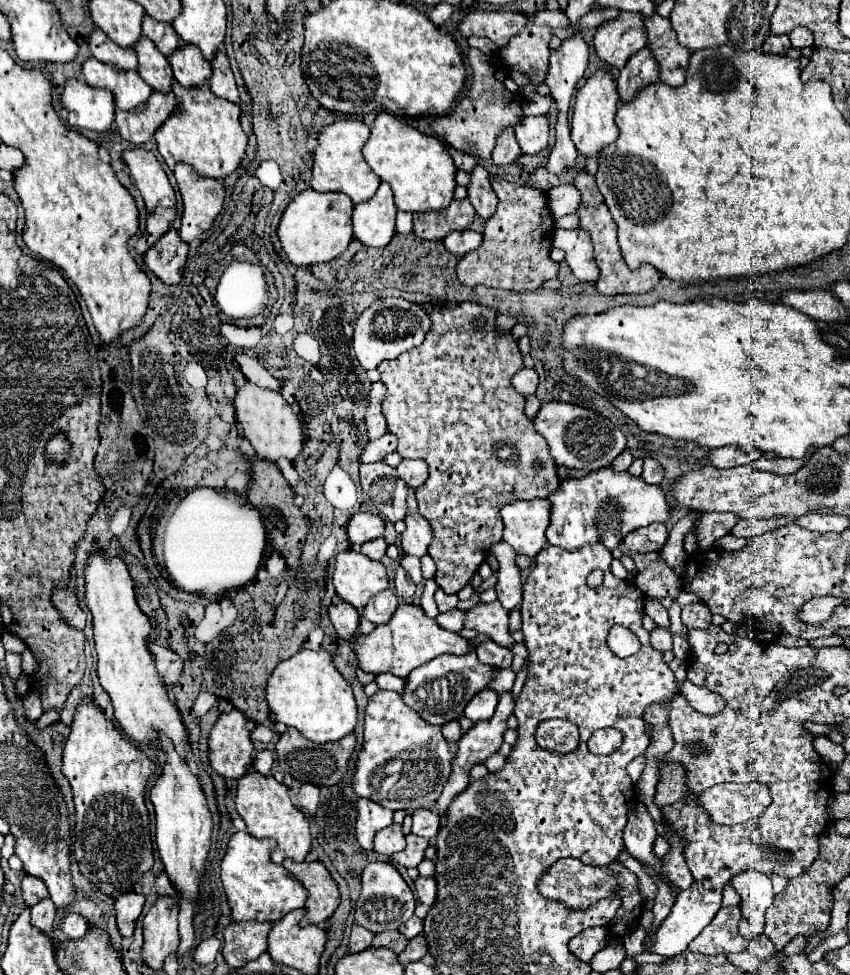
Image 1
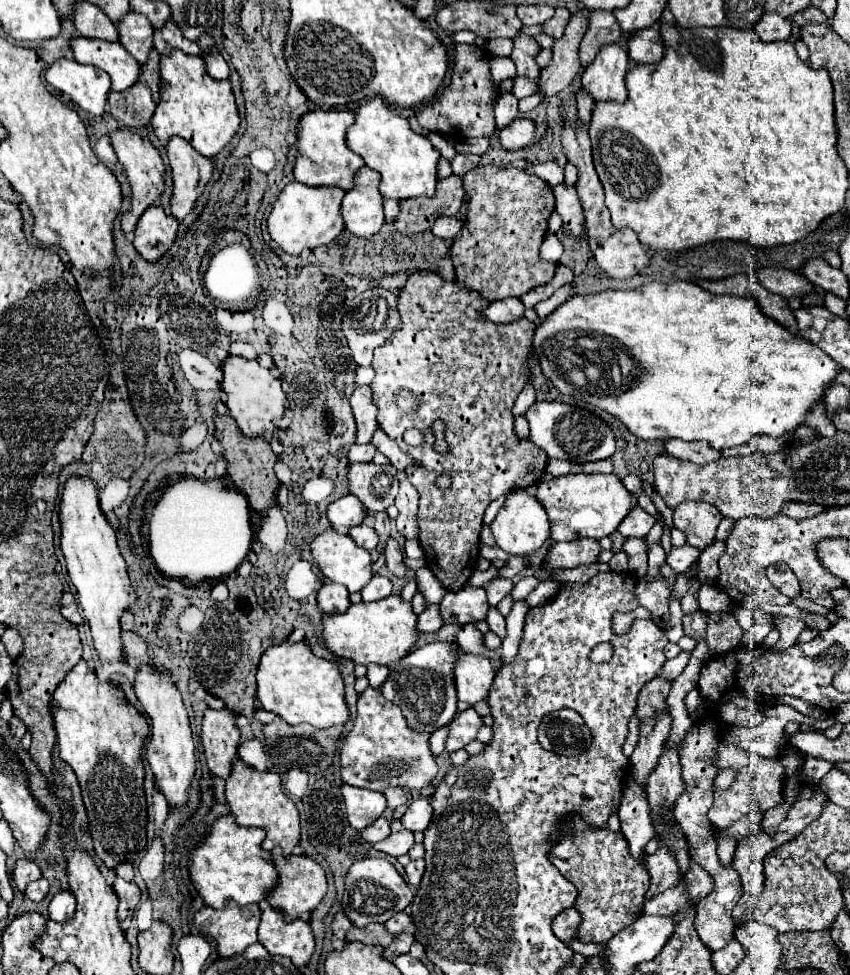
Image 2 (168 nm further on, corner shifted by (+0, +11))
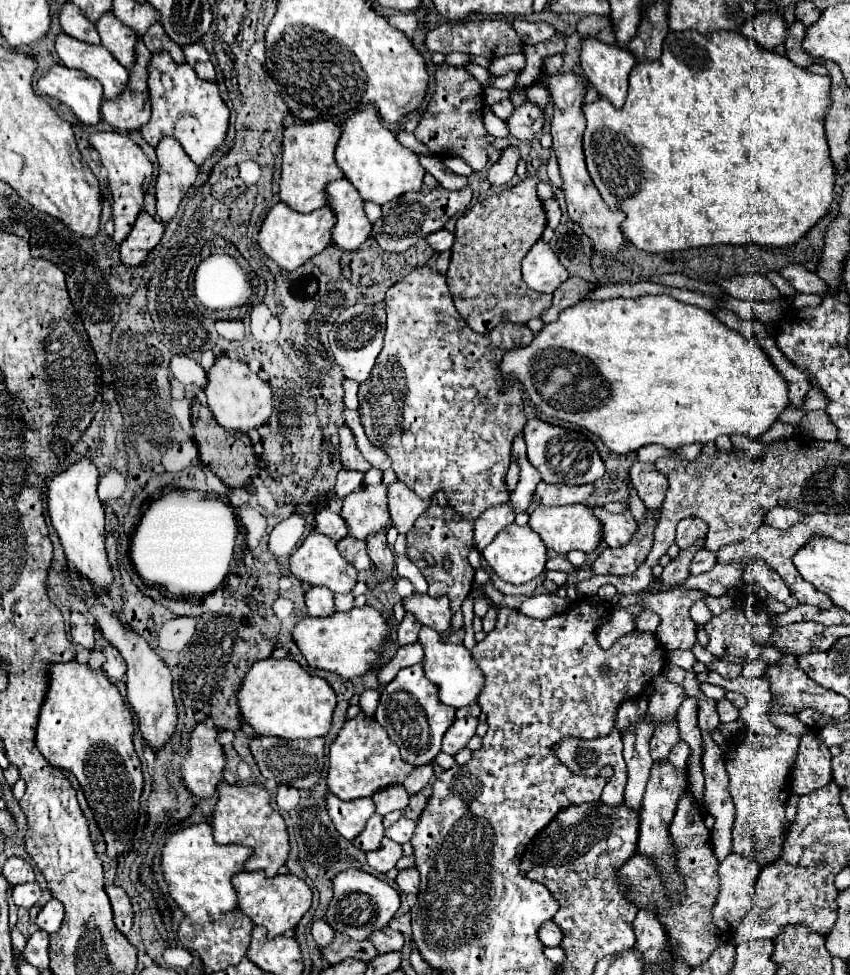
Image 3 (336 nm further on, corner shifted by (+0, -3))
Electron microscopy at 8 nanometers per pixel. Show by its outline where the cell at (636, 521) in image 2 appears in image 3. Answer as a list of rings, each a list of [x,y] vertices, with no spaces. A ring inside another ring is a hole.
[[[595,506],[593,514],[597,516],[597,520],[601,520],[601,536],[607,542],[607,546],[611,546],[611,548],[627,544],[631,540],[633,532],[637,530],[637,522],[629,510],[611,514],[605,508]]]

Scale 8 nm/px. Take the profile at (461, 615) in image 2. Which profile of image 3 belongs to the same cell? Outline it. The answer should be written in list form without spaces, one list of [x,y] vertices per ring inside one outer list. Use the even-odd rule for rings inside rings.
[[[411,594],[401,600],[405,612],[417,616],[423,626],[429,626],[437,632],[447,632],[451,626],[451,608],[445,596],[431,598],[427,594]]]

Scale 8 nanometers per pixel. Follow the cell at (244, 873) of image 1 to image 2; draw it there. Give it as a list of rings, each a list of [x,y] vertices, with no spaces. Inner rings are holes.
[[[231,814],[221,816],[213,824],[205,844],[195,848],[189,860],[191,880],[205,900],[203,908],[241,908],[269,900],[269,892],[277,886],[279,874],[273,866],[271,852],[261,848],[263,838],[263,830],[237,826]]]

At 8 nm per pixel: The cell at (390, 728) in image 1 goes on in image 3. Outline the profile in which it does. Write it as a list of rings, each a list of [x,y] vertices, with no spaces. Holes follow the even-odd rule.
[[[357,714],[355,718],[345,722],[341,732],[329,746],[327,788],[341,800],[355,800],[363,796],[373,796],[381,788],[401,784],[411,770],[413,766],[401,760],[399,748],[389,740],[381,724],[377,724],[375,718]]]

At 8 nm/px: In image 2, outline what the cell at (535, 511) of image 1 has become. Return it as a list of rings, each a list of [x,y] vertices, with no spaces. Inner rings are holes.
[[[517,490],[517,492],[511,492],[507,496],[505,504],[499,508],[499,514],[491,524],[491,532],[501,550],[515,554],[515,556],[525,556],[525,554],[539,550],[547,542],[549,518],[545,514],[545,508],[541,506],[541,502],[535,496],[527,494],[525,490]]]

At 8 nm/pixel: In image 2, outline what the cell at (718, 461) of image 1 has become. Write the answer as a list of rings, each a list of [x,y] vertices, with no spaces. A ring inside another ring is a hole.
[[[665,440],[665,450],[671,456],[677,456],[681,460],[689,460],[689,462],[695,462],[695,464],[707,464],[707,462],[721,458],[721,452],[713,450],[713,446],[705,446],[705,442]]]

